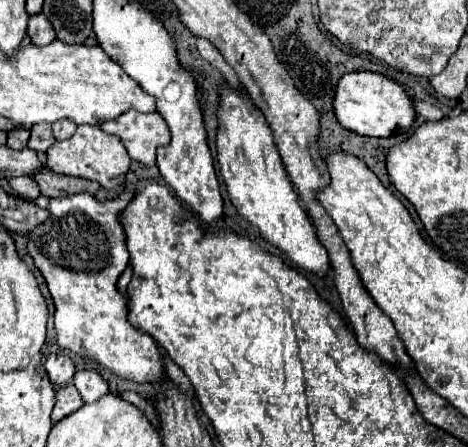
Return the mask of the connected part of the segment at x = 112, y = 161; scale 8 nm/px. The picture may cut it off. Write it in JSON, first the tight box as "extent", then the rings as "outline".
{"extent":[46,126,130,190],"outline":[[[80,126],[72,138],[52,144],[52,148],[46,152],[46,166],[56,174],[80,176],[94,180],[108,190],[114,190],[118,186],[124,186],[124,178],[130,170],[130,156],[124,150],[120,138],[106,134],[98,126]]]}

